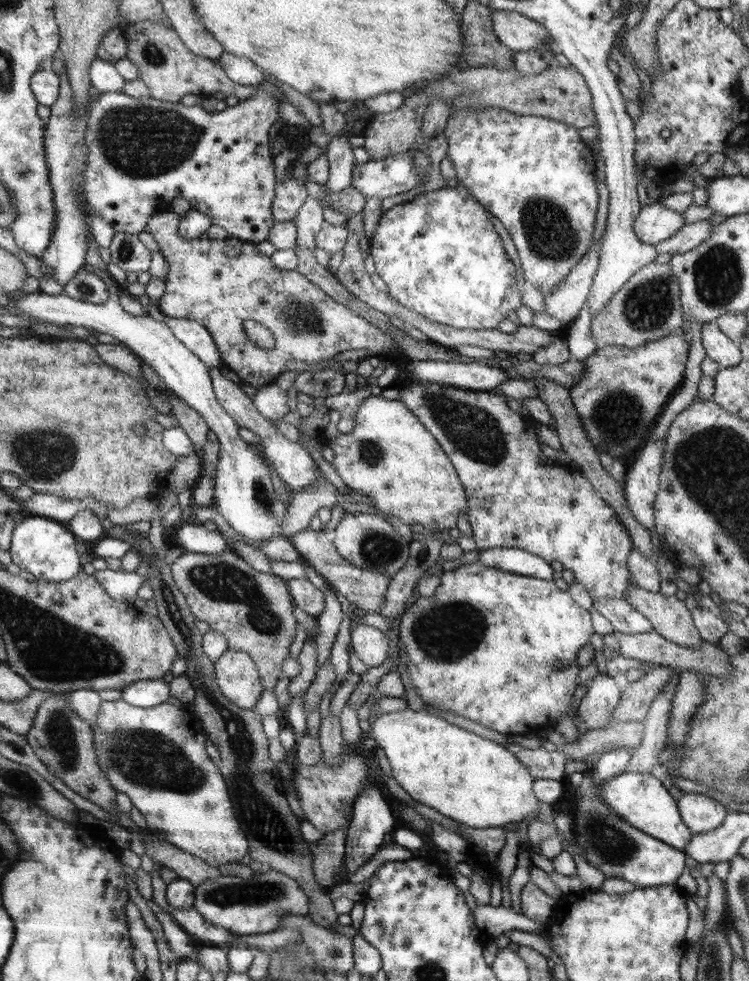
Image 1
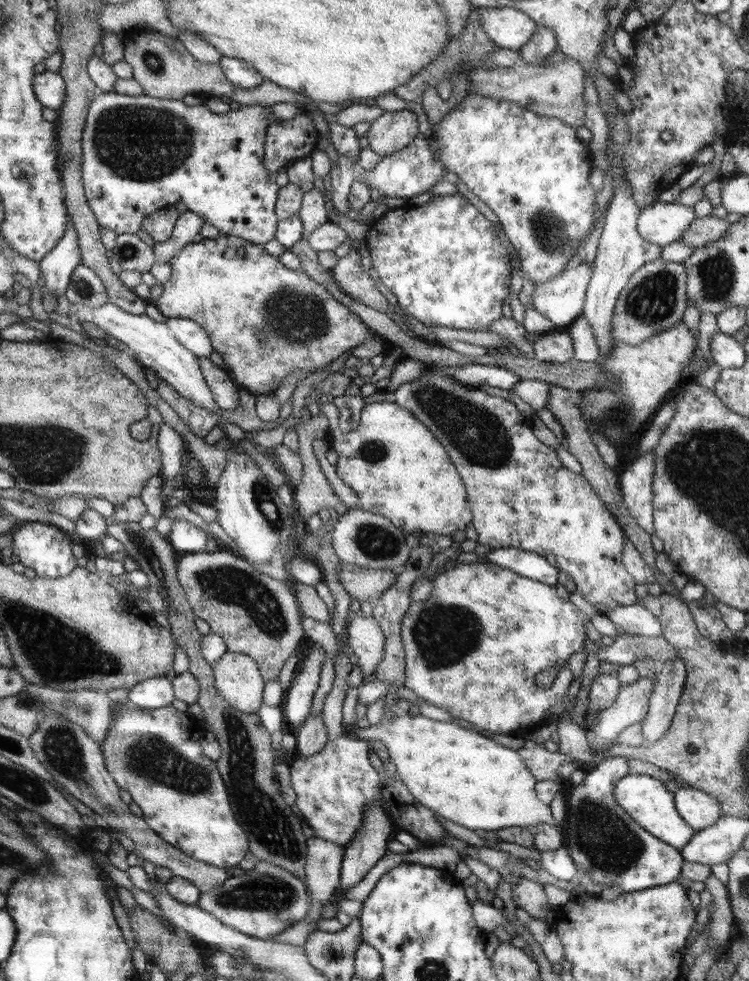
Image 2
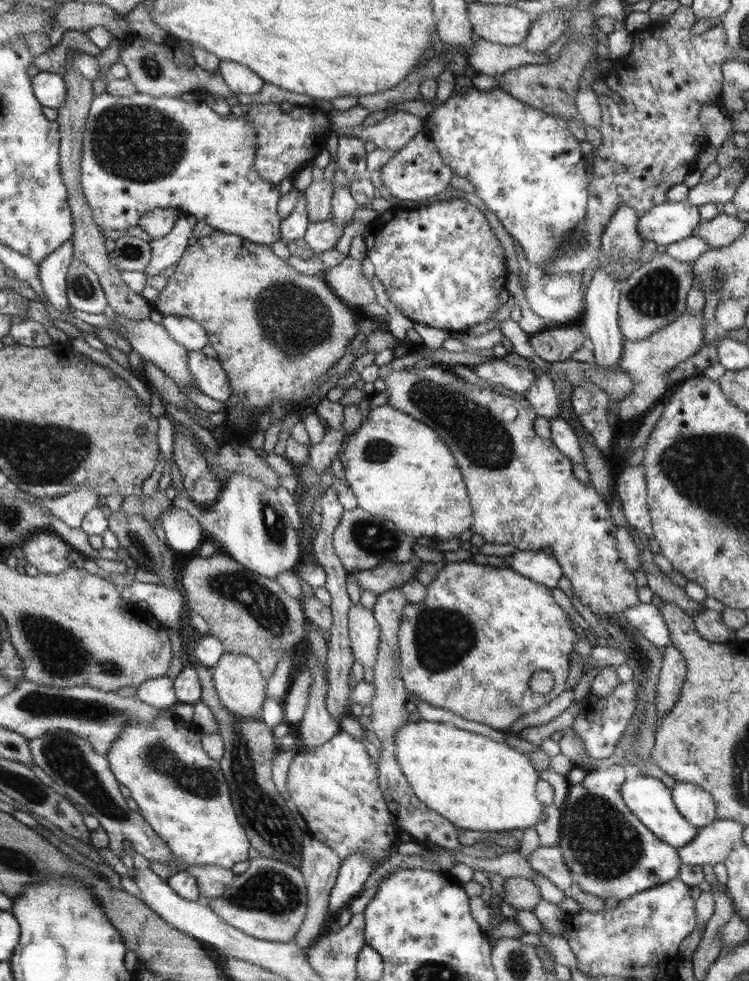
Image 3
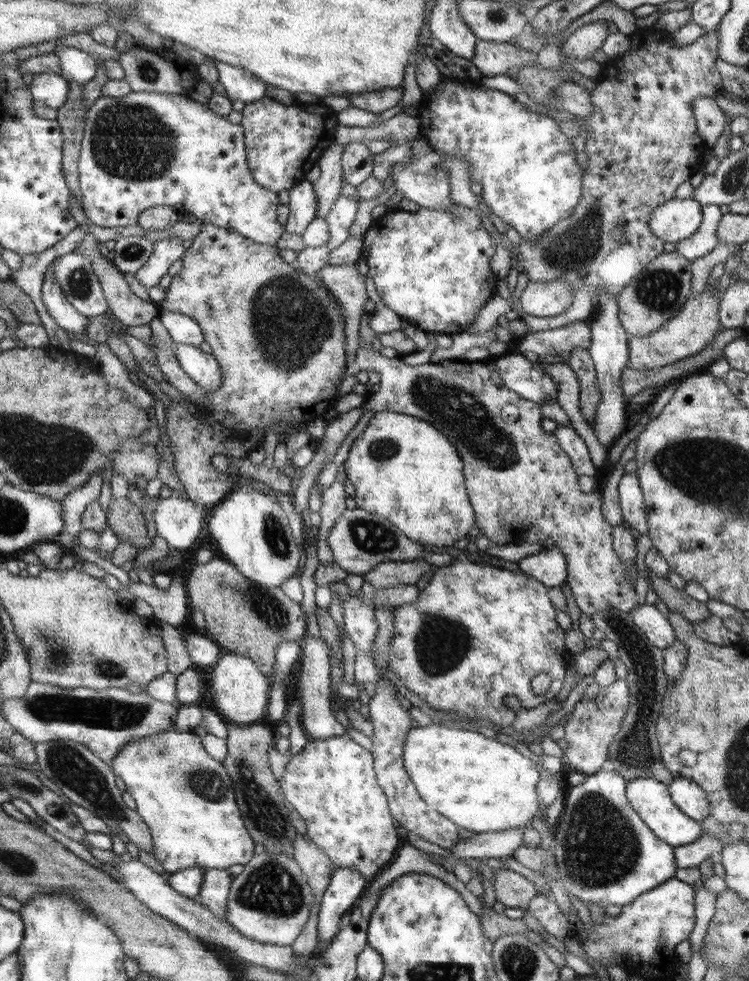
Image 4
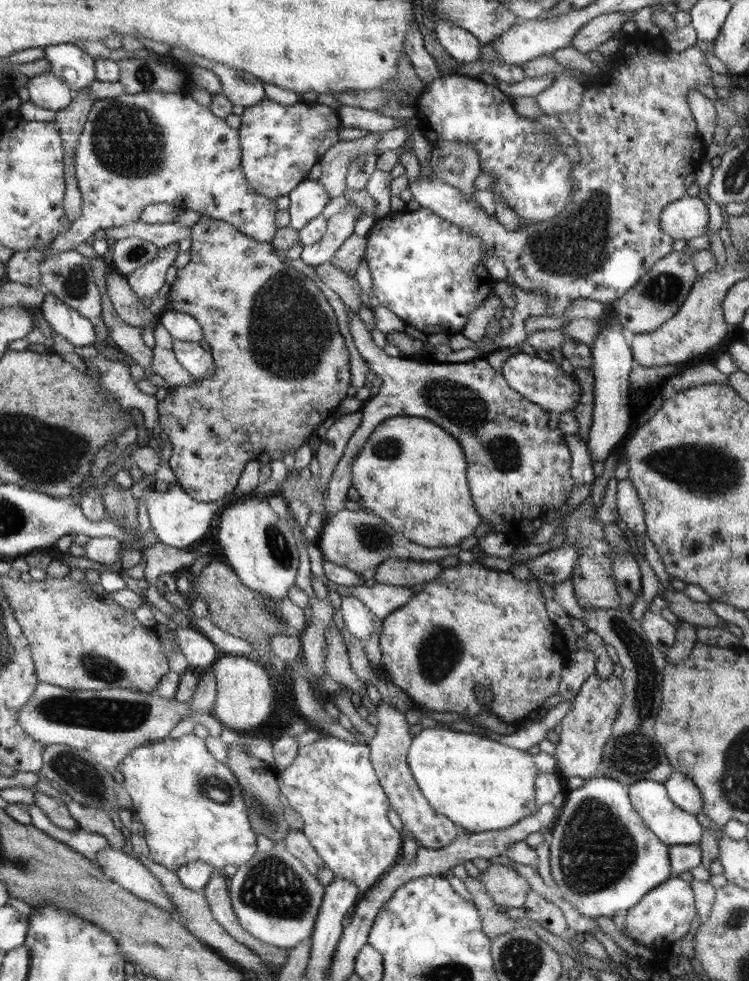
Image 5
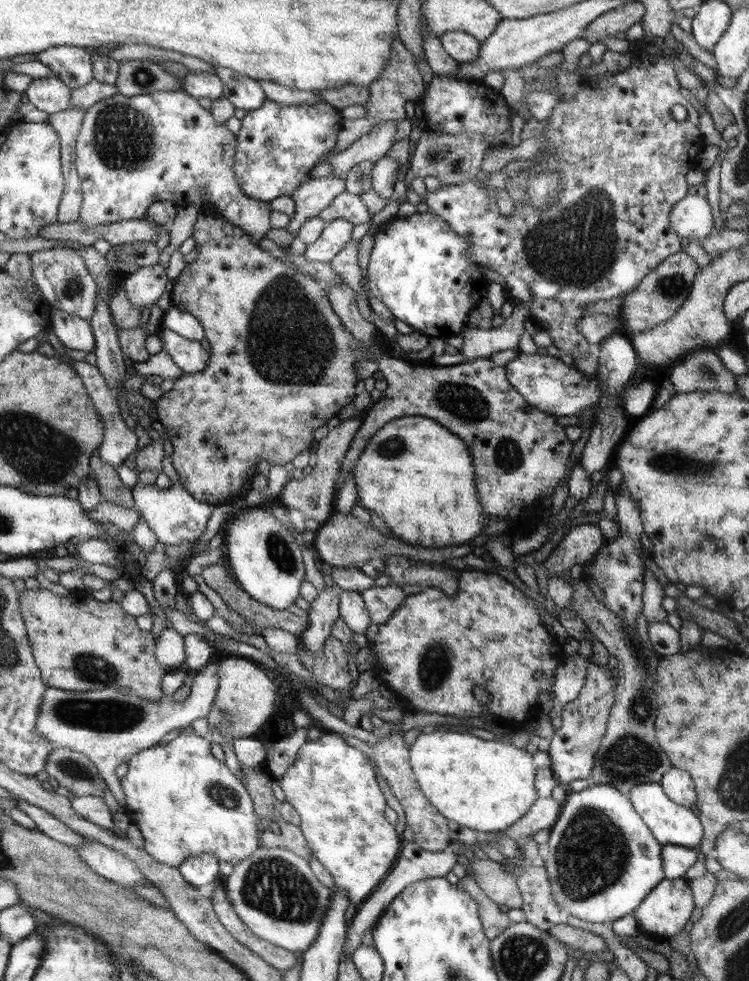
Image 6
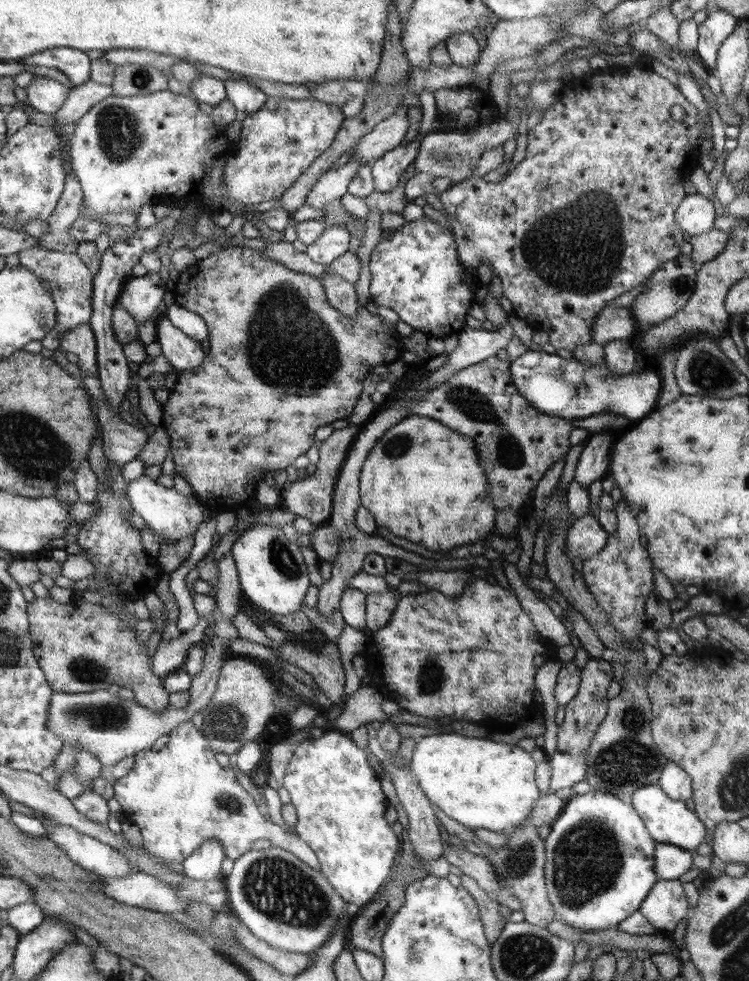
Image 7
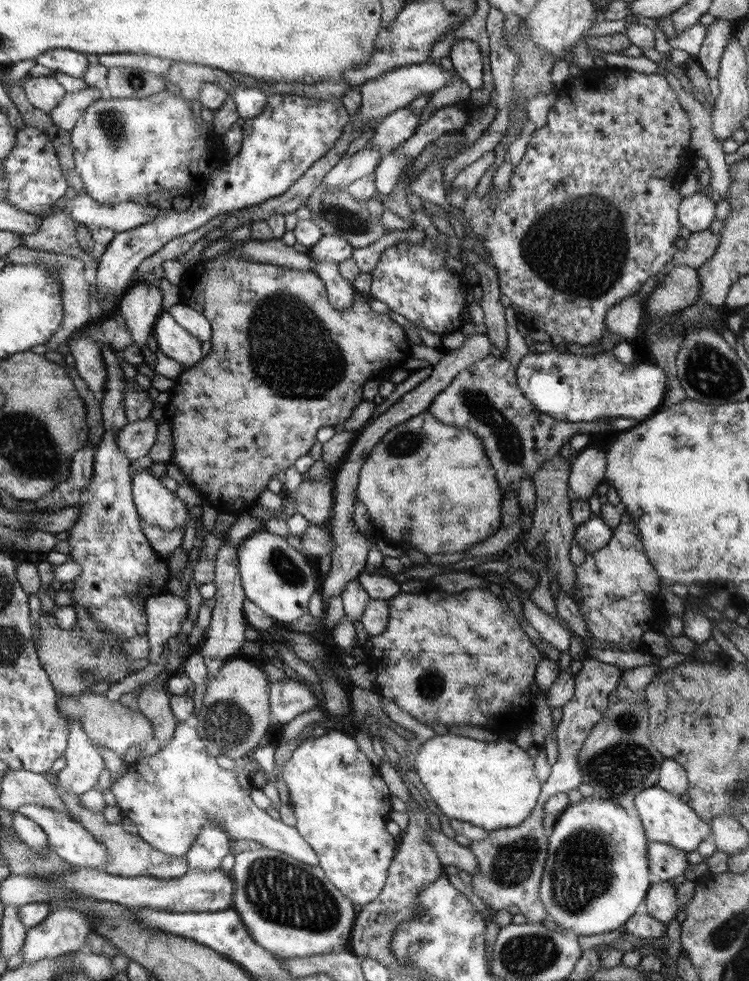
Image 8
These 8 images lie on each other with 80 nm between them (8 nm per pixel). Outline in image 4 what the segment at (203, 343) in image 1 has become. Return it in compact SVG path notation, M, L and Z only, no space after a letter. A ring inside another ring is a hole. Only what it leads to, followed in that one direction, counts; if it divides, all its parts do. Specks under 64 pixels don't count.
M161 311L160 319L170 338L177 344L199 347L205 340L200 325L193 318L180 313Z

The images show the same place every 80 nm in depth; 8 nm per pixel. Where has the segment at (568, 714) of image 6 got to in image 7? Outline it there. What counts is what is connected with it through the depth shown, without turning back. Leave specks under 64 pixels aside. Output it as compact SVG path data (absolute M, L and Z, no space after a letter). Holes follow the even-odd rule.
M592 659L581 669L579 691L574 699L566 704L565 717L557 732L556 751L548 758L551 766L551 788L548 793L554 793L561 788L570 789L575 782L586 778L586 755L592 739L598 732L599 724L605 719L609 706L608 686L614 679L612 665L604 659Z

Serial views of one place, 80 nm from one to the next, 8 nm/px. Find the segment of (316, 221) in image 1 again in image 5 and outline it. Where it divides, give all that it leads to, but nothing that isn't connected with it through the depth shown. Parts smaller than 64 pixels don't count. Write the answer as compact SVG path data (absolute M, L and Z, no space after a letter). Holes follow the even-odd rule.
M369 131L362 138L357 138L352 142L339 140L322 156L319 162L322 166L322 174L317 180L326 189L330 201L344 194L347 166L351 163L351 160L366 151L376 152L376 143L381 139L382 134L383 132Z

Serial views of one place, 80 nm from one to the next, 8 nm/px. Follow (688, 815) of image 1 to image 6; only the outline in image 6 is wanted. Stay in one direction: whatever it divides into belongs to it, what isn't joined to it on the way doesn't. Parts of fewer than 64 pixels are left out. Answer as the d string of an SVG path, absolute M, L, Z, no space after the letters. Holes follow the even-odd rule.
M672 767L661 777L660 786L674 802L692 809L697 804L697 792L693 778L684 770Z

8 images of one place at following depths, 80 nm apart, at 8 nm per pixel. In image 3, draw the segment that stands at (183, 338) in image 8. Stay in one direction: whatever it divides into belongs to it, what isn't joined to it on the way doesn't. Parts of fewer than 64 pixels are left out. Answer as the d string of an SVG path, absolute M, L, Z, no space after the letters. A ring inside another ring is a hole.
M187 350L187 355L197 388L218 402L229 402L232 383L219 360L208 357L200 350Z

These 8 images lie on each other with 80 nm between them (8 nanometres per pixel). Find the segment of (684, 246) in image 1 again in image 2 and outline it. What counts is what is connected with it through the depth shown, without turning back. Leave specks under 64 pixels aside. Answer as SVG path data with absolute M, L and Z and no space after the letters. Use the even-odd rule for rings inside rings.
M706 217L696 218L685 233L679 238L677 244L684 244L692 248L698 248L710 244L726 234L727 228L732 226L725 218Z

